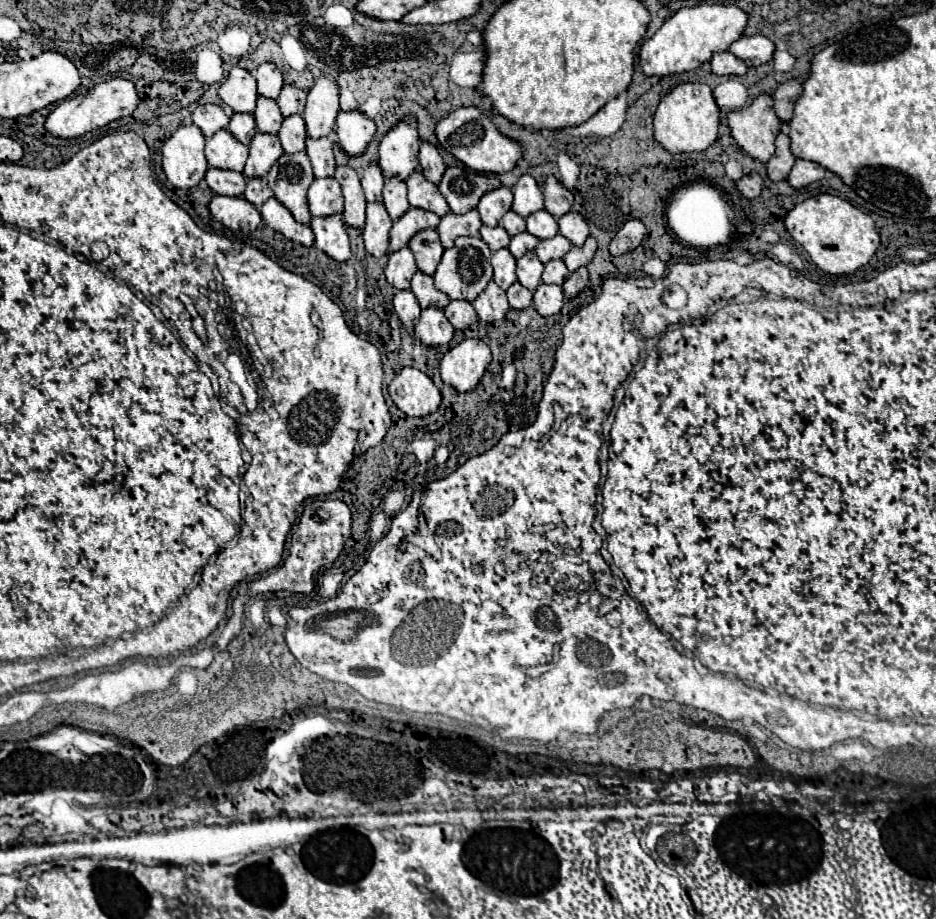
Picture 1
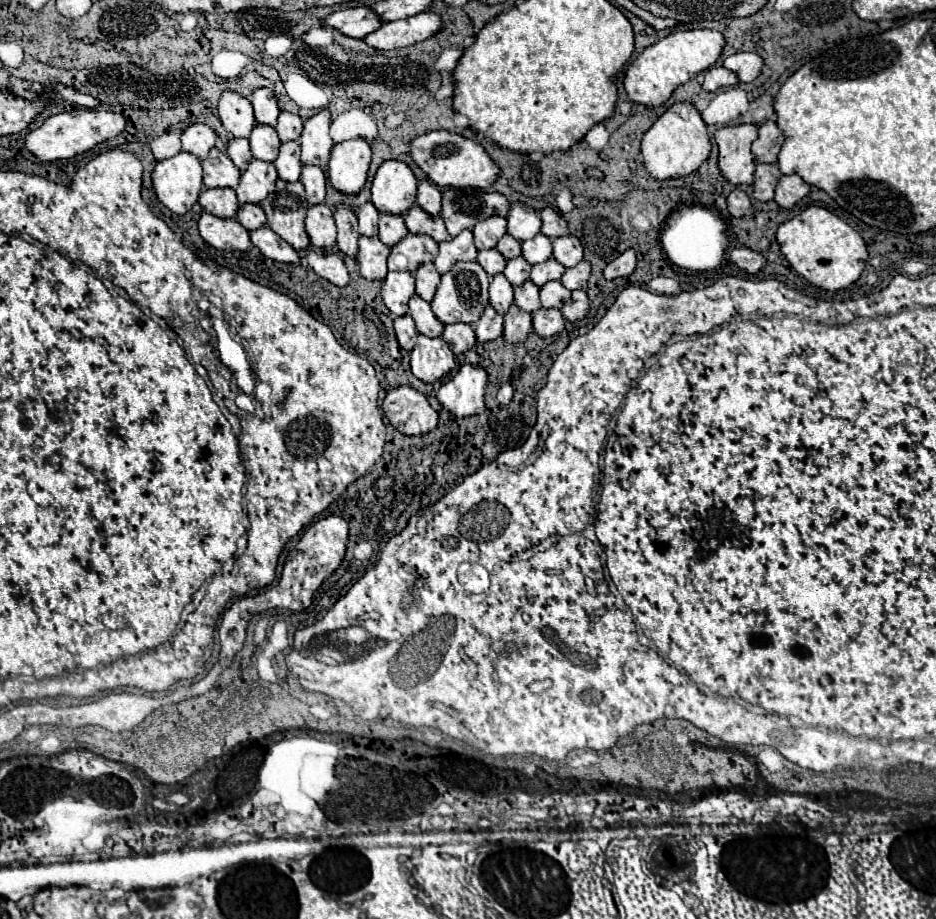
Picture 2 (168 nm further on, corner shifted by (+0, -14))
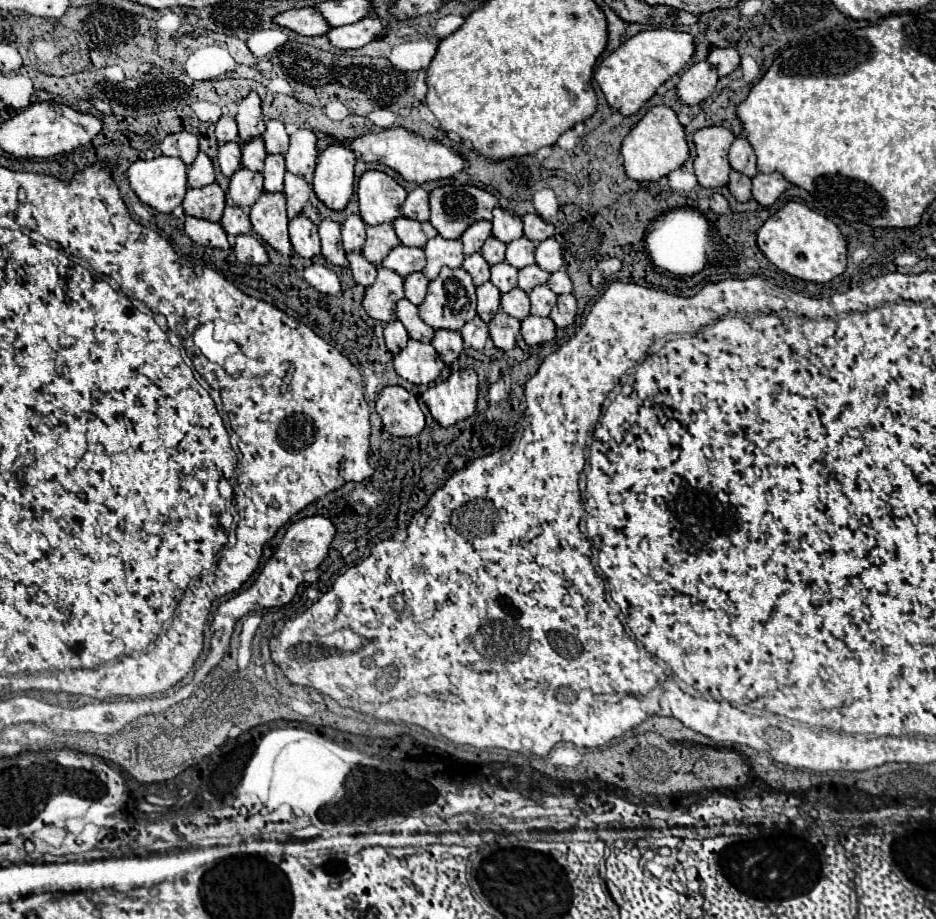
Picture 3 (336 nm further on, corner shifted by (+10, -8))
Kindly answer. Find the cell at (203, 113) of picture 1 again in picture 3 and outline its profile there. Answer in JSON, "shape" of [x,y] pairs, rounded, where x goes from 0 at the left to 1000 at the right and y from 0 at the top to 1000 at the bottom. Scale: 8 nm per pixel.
{"shape":[[[187,144],[176,148],[176,152],[172,155],[172,165],[176,170],[193,172],[202,181],[213,165],[213,152],[210,148],[206,148],[206,144]]]}

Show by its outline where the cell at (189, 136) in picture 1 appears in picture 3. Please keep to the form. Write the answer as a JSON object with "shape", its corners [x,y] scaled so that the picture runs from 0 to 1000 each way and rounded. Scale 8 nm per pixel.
{"shape":[[[187,170],[142,176],[138,200],[149,218],[168,231],[185,231],[200,209],[200,181]]]}

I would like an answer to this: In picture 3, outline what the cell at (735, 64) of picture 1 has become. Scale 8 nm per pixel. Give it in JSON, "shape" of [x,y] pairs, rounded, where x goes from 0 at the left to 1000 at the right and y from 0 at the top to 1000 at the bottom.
{"shape":[[[743,67],[736,76],[730,78],[723,91],[723,100],[732,113],[747,113],[760,102],[766,87],[766,76],[757,67]]]}

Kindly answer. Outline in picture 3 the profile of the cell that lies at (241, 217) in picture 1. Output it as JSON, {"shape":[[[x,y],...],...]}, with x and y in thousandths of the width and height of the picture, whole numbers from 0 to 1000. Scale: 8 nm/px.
{"shape":[[[198,235],[198,252],[206,263],[210,263],[215,268],[225,268],[225,270],[236,270],[236,272],[247,270],[243,263],[243,252],[238,250],[238,246],[234,242]]]}

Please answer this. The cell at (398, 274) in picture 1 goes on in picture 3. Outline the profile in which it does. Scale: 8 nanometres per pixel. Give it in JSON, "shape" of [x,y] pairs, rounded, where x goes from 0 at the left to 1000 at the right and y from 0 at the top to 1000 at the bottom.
{"shape":[[[405,292],[403,305],[392,313],[388,335],[407,350],[422,348],[422,331],[431,324],[431,303],[416,292]]]}

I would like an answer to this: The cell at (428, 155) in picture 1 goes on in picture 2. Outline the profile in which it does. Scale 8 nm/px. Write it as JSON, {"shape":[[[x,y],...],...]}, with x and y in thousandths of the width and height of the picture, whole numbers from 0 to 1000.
{"shape":[[[458,196],[448,198],[446,224],[452,226],[458,235],[469,235],[471,233],[471,207]]]}

